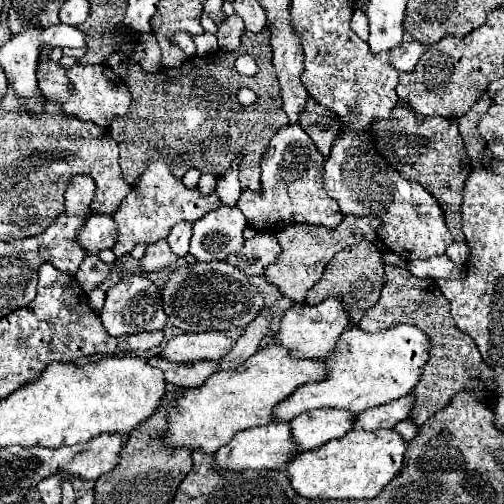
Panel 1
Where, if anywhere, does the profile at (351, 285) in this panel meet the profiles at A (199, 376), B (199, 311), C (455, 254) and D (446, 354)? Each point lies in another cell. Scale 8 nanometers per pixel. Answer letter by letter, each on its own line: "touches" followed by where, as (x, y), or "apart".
A: apart
B: apart
C: apart
D: touches (373, 304)

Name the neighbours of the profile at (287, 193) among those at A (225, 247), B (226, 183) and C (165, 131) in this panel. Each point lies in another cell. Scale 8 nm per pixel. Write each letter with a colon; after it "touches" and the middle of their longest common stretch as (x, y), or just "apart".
A: touches (241, 213)
B: touches (239, 197)
C: touches (261, 158)

